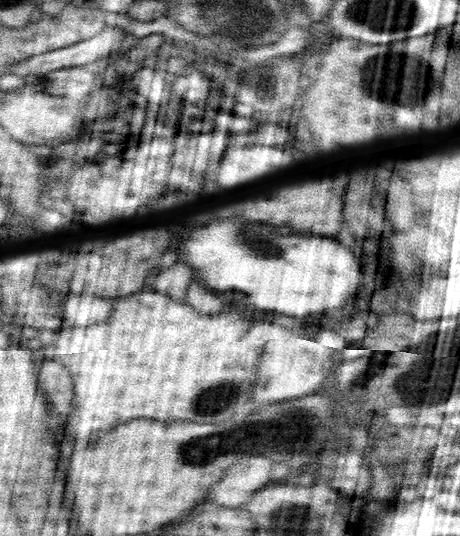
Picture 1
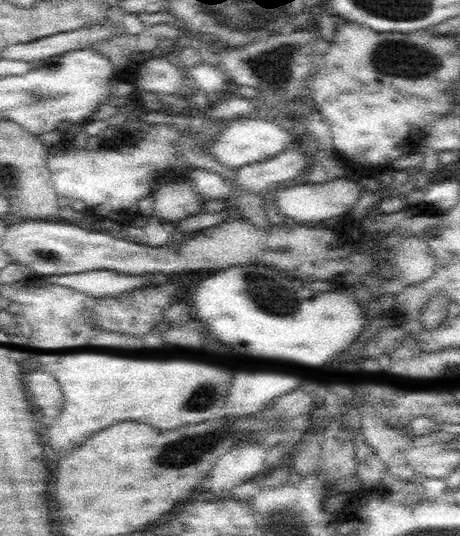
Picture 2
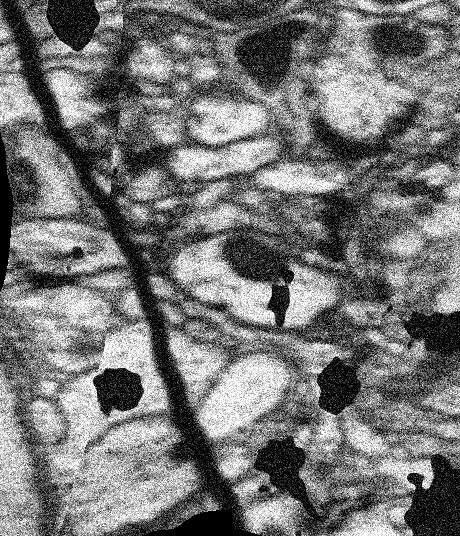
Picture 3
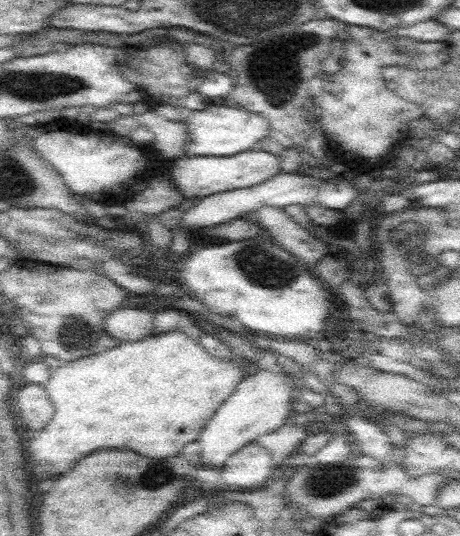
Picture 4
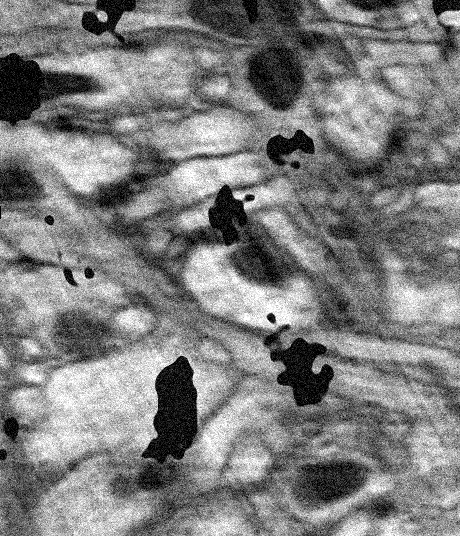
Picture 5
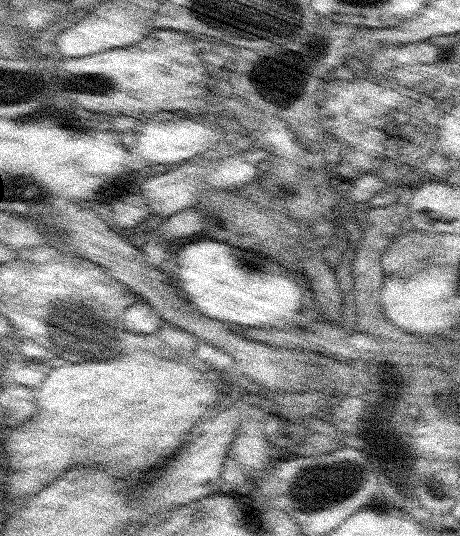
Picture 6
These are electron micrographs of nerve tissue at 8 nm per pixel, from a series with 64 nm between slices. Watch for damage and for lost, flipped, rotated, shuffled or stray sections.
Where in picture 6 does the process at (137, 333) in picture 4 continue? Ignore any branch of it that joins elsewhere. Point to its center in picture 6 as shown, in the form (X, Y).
(143, 319)

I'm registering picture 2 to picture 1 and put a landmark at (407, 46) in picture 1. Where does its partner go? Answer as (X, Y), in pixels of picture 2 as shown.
(418, 34)

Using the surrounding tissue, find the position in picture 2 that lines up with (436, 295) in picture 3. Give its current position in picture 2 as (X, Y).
(445, 321)

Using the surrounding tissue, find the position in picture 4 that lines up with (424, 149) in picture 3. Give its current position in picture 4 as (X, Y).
(431, 162)

